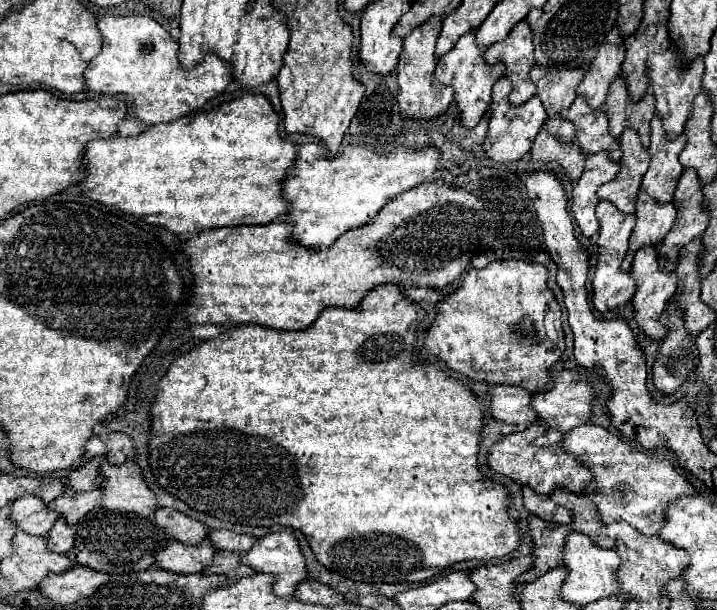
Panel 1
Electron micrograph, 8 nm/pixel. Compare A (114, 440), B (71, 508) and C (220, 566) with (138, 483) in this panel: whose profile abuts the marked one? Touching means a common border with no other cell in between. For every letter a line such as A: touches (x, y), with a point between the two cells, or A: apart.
A: touches (116, 463)
B: touches (103, 496)
C: apart

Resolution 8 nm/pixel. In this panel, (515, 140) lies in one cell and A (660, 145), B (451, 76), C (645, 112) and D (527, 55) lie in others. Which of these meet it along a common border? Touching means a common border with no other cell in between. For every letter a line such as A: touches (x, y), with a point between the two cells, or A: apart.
A: apart
B: touches (491, 91)
C: apart
D: touches (511, 92)

